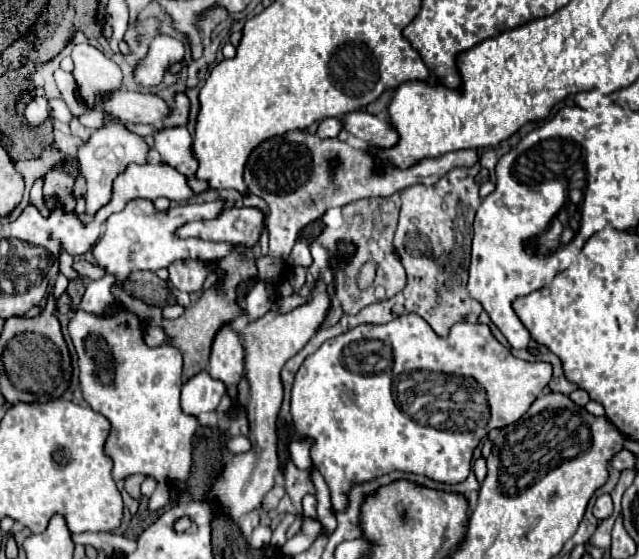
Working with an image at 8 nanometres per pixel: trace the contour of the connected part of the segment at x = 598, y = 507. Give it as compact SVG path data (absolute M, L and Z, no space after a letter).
M602 494L596 498L596 504L594 504L594 516L598 520L604 520L612 514L612 498L610 494Z

